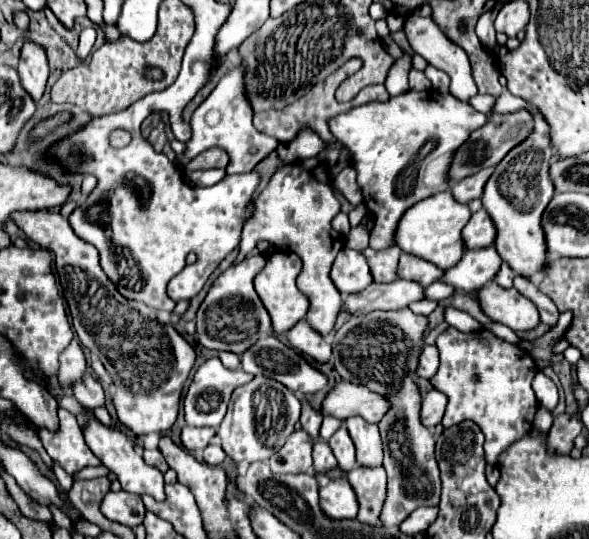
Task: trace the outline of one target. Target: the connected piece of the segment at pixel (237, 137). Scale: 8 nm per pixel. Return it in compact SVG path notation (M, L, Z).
M244 64L230 70L218 82L218 86L212 90L212 94L194 110L192 120L190 120L192 138L186 144L186 150L182 154L176 154L176 162L180 168L186 168L188 162L194 160L202 150L218 146L218 148L224 148L230 156L226 174L244 174L244 172L252 172L260 160L264 160L272 150L276 150L278 142L266 134L260 134L252 126L252 106L246 96L244 74L246 74Z

